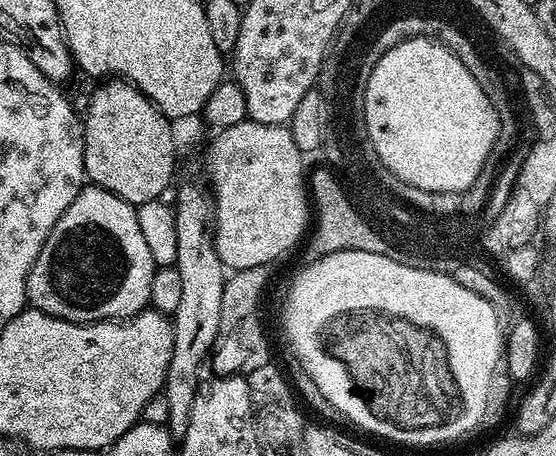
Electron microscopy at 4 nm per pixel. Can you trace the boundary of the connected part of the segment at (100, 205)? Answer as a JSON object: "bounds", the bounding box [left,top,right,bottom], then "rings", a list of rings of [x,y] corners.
{"bounds":[26,185,156,323],"rings":[[[85,185],[78,197],[70,201],[70,209],[58,217],[58,225],[50,229],[50,237],[46,237],[42,251],[26,277],[28,303],[50,317],[71,323],[131,319],[150,304],[150,281],[154,281],[156,268],[154,257],[150,257],[150,248],[146,246],[142,229],[138,226],[136,207],[106,189]]]}

